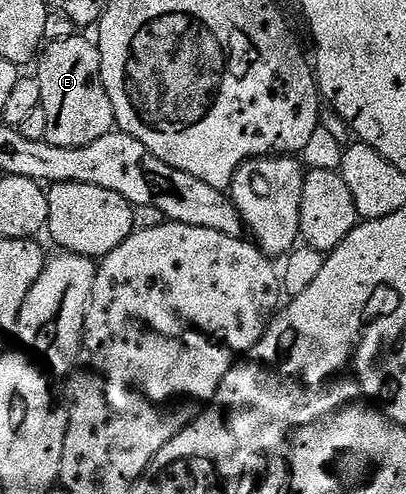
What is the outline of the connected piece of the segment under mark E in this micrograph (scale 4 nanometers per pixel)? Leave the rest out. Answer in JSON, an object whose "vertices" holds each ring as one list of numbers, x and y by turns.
{"vertices":[[77,33,66,41,48,43,38,59,40,68,34,71,34,78,38,80,42,89,40,107,46,109,46,139,50,145,59,147,90,145,90,141,98,141,98,137,106,137,116,127,114,105,110,105,106,85,100,76,100,48,93,40,91,43,90,40,83,39,82,35]]}

